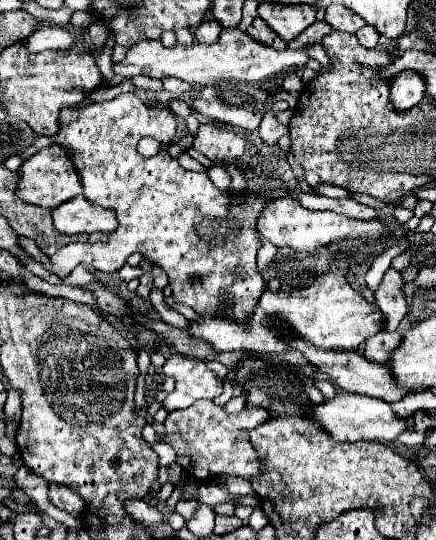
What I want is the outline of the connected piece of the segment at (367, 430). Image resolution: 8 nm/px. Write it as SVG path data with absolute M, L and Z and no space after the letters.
M337 393L333 399L327 399L325 403L315 405L313 417L337 441L367 439L367 441L391 443L409 427L409 419L395 417L391 405L385 403L383 399L369 397L369 395L355 395L355 393Z

